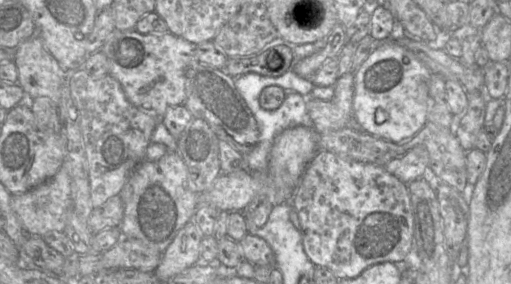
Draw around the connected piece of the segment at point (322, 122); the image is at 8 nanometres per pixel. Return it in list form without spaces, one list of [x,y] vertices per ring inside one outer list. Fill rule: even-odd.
[[[347,72],[342,75],[334,85],[335,93],[330,101],[323,101],[317,98],[306,98],[306,109],[310,116],[313,129],[317,134],[329,133],[349,127],[356,123],[353,116],[353,98],[354,98],[354,73]]]

